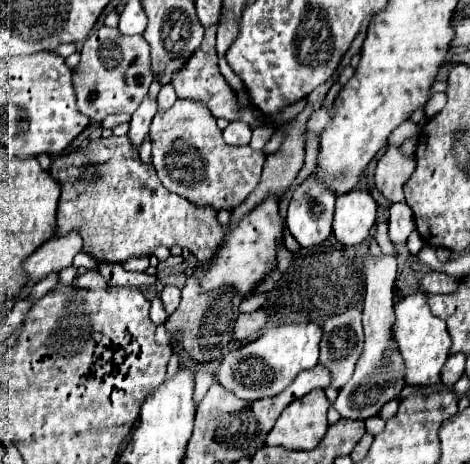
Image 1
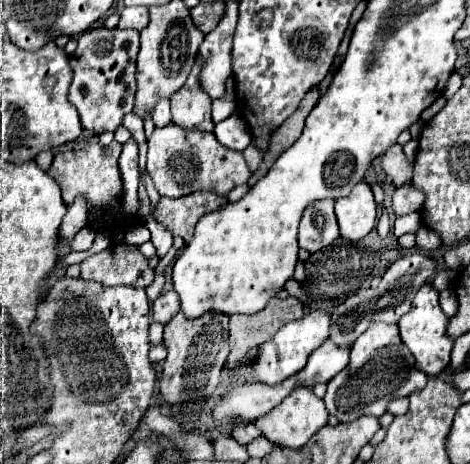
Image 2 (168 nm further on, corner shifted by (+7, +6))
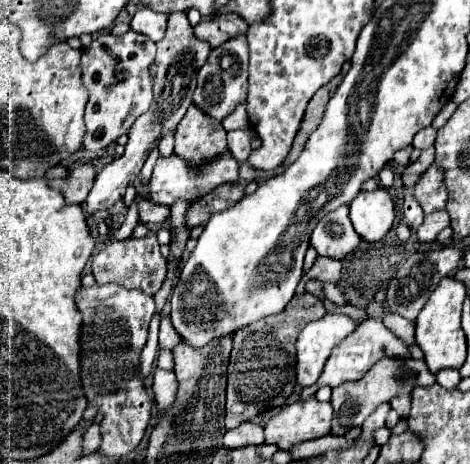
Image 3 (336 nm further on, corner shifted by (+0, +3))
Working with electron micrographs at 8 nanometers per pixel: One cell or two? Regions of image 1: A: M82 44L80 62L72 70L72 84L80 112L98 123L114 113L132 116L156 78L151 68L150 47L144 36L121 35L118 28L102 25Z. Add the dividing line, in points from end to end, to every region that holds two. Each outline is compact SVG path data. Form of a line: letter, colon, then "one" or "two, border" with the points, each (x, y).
A: one

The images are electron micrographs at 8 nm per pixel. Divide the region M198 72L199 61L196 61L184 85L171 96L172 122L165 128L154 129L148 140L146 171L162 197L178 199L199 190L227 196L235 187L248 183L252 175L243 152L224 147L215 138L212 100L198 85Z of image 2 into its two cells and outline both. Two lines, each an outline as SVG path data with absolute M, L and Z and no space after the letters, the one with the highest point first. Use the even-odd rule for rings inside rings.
M196 61L187 80L170 99L172 122L185 130L213 132L212 100L198 85L199 61Z
M170 122L165 128L153 130L148 146L146 171L162 197L178 199L199 190L227 196L235 187L248 183L252 175L243 152L224 147L213 132L185 130Z

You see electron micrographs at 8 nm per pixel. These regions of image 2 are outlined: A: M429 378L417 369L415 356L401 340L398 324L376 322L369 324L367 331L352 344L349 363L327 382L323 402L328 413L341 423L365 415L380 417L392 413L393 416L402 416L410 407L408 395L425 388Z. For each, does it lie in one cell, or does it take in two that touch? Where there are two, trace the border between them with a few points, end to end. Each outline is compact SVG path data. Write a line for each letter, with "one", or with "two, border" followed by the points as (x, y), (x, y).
A: two, border (407, 397), (398, 396), (394, 398), (387, 405), (386, 410), (388, 412)

